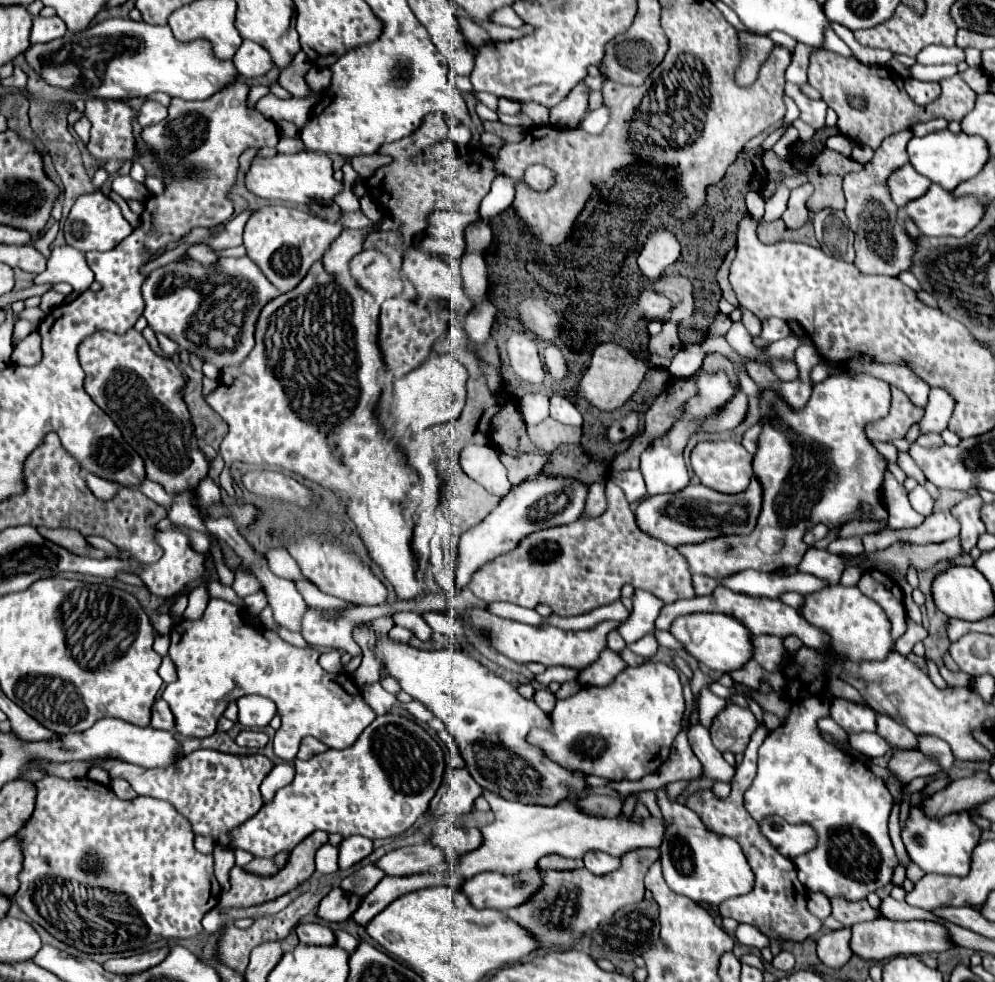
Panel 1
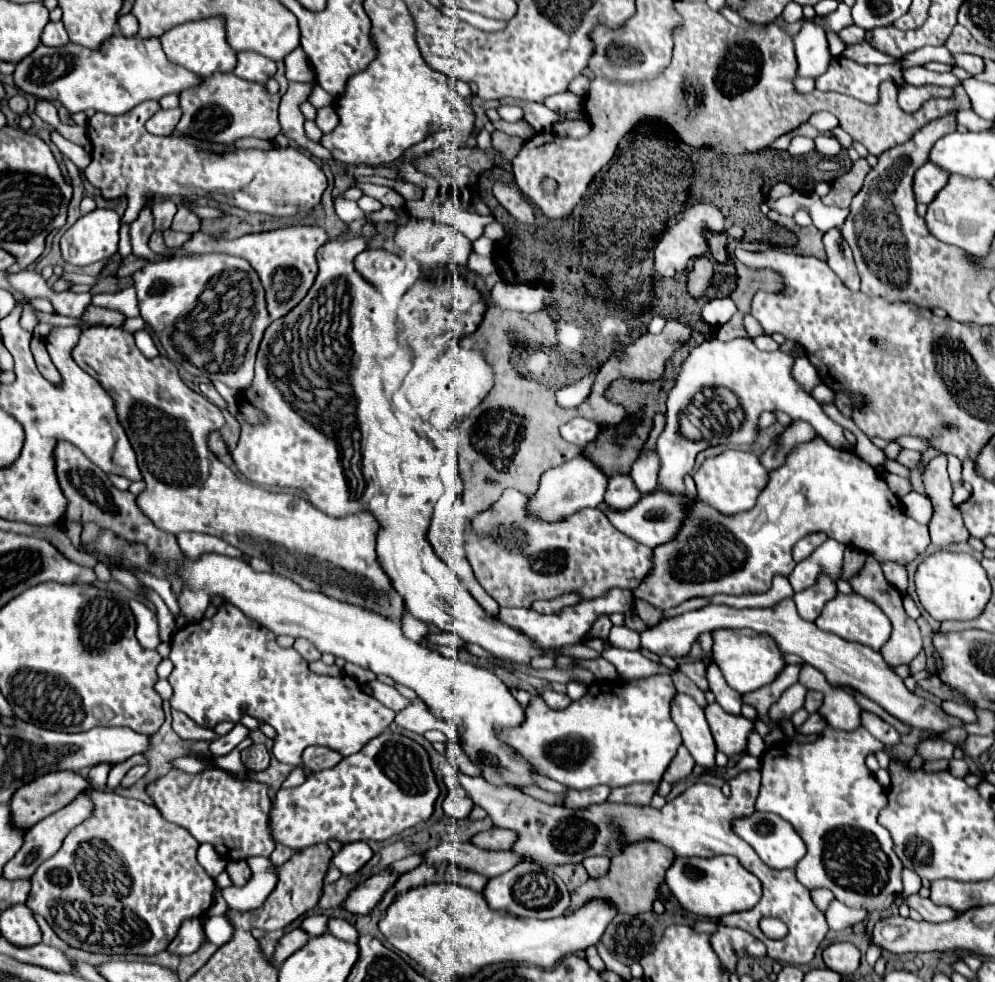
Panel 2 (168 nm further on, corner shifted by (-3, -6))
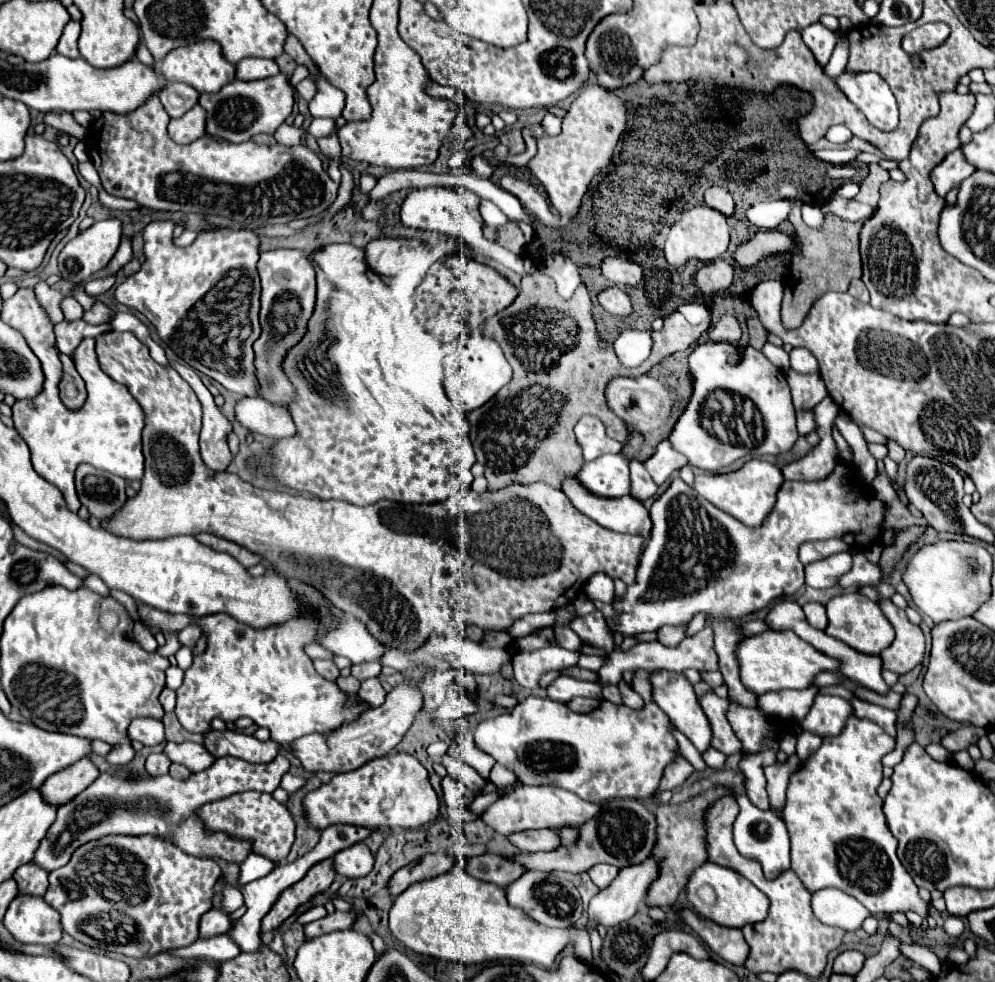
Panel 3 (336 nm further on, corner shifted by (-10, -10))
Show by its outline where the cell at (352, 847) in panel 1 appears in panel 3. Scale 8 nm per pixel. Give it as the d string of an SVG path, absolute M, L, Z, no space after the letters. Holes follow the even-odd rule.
M356 843L334 855L334 867L344 877L364 877L372 871L374 855L364 843Z

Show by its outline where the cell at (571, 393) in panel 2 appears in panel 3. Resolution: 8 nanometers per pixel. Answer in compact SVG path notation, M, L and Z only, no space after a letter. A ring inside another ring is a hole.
M624 331L614 341L614 351L624 367L639 366L650 355L650 331Z

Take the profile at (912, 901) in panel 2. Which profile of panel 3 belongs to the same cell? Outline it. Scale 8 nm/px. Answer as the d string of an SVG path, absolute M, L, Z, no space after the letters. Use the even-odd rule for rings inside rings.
M850 715L844 731L840 731L836 737L822 739L822 747L816 751L816 755L812 755L806 765L792 773L784 807L784 823L792 841L792 869L802 879L802 883L810 887L808 891L814 893L824 887L836 887L858 899L872 915L916 911L926 917L928 903L920 899L912 877L904 871L896 857L896 839L888 831L882 813L882 799L876 793L882 781L882 757L894 749L894 743L896 739L880 725Z

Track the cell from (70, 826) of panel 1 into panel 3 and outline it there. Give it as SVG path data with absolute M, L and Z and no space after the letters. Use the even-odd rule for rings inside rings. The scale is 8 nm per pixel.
M112 835L78 847L64 867L52 871L44 899L60 911L64 931L80 943L128 957L150 957L166 949L186 947L198 939L200 917L210 909L208 895L212 895L212 883L216 883L220 875L222 869L216 861L190 857L166 839L152 835Z

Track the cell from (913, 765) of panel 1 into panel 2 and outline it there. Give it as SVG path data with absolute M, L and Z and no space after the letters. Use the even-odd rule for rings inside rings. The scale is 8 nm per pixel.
M923 741L917 747L917 755L923 757L923 761L935 761L935 759L951 759L953 757L953 745L945 741Z

